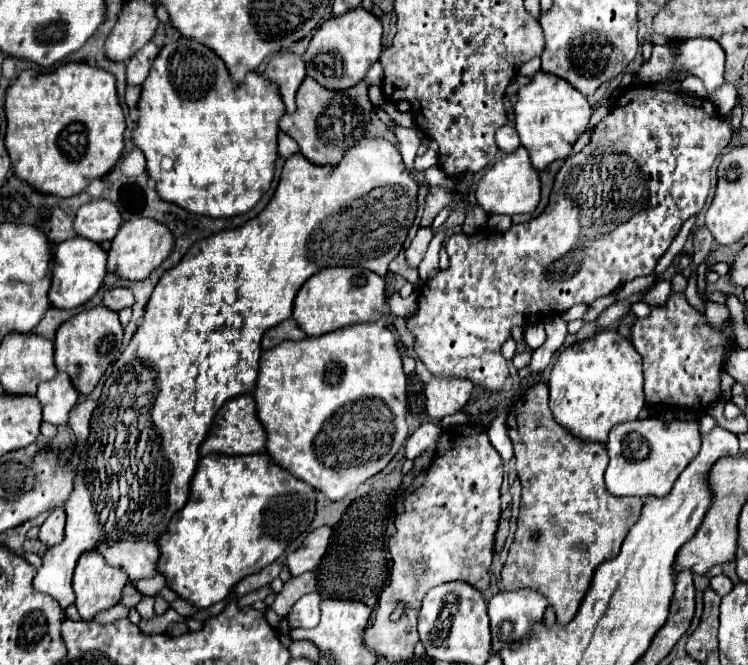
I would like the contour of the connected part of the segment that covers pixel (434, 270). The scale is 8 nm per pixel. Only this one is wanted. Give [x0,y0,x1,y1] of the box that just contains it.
[418,231,445,284]

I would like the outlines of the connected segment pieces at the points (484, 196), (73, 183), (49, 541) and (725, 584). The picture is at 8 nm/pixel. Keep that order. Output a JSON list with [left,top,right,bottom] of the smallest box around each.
[[476,146,540,216],[6,62,126,198],[40,508,66,546],[710,574,732,596]]

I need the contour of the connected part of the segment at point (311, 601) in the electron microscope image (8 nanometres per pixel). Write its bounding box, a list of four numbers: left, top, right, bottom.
[288,592,320,628]

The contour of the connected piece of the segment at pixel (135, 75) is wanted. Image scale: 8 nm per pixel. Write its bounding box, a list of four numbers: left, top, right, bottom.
[126,42,158,86]

